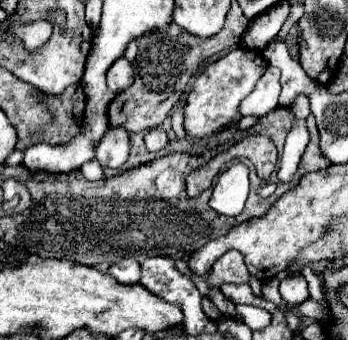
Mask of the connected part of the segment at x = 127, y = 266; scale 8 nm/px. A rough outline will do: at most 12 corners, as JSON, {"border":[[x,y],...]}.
{"border":[[134,259],[112,263],[110,275],[124,285],[140,281]]}

